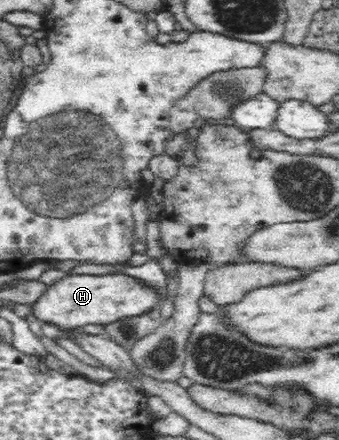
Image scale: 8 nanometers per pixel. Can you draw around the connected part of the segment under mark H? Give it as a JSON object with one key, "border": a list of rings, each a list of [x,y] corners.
{"border":[[[123,273],[103,275],[69,274],[48,287],[42,297],[31,306],[31,315],[44,323],[61,329],[66,334],[86,325],[104,325],[137,317],[158,308],[159,299],[155,290],[141,286],[137,280]]]}

